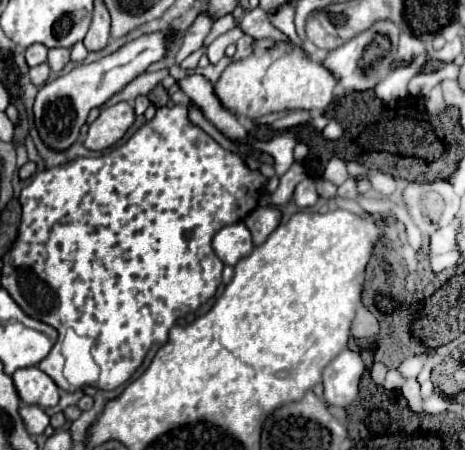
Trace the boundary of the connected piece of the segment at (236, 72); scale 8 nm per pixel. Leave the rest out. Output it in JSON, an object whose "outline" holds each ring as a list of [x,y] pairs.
{"outline":[[[275,41],[275,45],[265,49],[261,55],[249,55],[229,63],[221,79],[215,83],[215,93],[227,109],[249,119],[257,119],[261,115],[283,109],[307,109],[312,114],[308,125],[322,131],[330,119],[319,111],[333,101],[335,87],[337,77],[325,69],[323,63],[313,61],[305,49],[289,41]]]}

